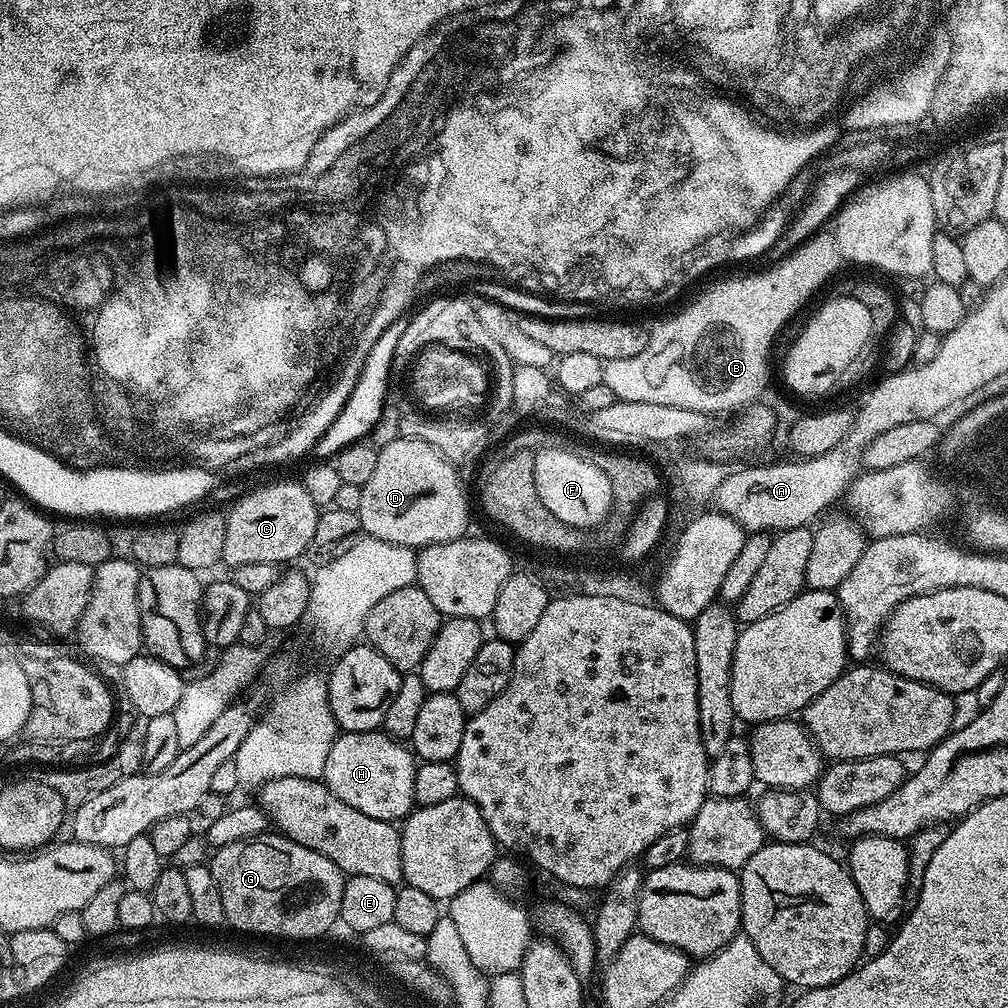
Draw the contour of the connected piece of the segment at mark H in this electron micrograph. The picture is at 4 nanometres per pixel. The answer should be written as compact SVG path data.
M383 730L374 732L341 731L330 746L322 783L346 806L362 810L369 818L403 821L413 811L414 774L418 767L417 757L405 741L396 740Z

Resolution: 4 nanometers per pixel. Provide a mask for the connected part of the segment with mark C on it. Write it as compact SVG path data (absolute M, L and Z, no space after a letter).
M280 480L277 484L264 484L253 492L248 492L226 515L226 546L224 547L223 563L233 569L246 562L270 562L271 564L287 565L287 560L303 557L310 546L310 538L314 538L314 526L318 509L316 503L306 494L303 483L292 480Z

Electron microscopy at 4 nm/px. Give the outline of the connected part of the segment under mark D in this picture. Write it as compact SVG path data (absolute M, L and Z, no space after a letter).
M398 437L380 449L374 474L362 485L361 529L382 542L413 550L461 539L469 531L468 500L456 472L425 440Z

